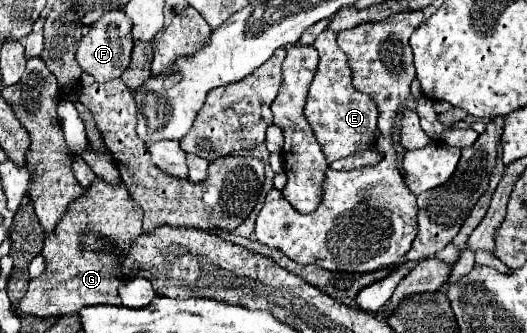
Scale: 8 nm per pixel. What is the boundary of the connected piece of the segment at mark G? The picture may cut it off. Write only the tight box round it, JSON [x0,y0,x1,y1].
[19,178,143,316]

